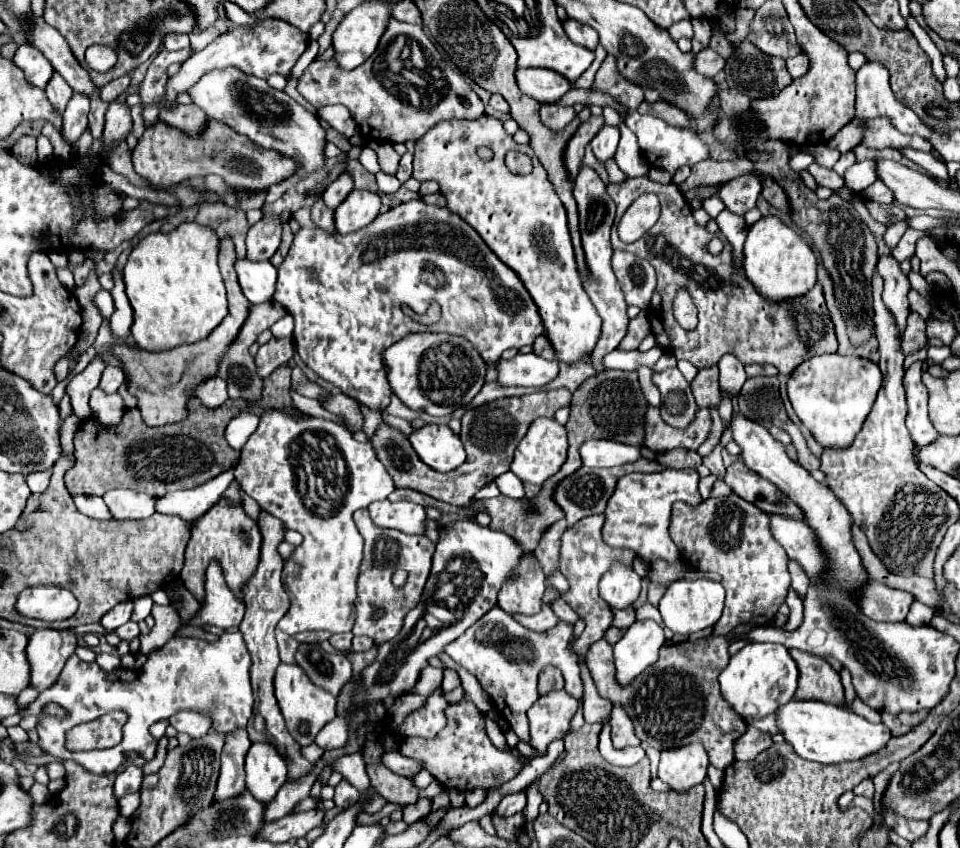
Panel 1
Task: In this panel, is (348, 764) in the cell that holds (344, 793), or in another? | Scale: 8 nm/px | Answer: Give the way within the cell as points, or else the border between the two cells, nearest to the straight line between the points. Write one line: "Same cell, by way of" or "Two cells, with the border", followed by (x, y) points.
Two cells, with the border (344, 778), (348, 782), (351, 782), (355, 786), (355, 789), (357, 789), (357, 791), (360, 791), (362, 794)

